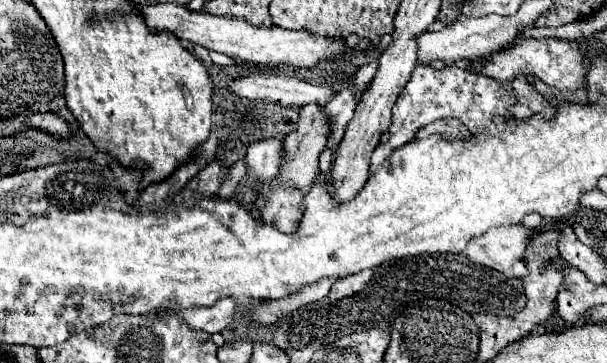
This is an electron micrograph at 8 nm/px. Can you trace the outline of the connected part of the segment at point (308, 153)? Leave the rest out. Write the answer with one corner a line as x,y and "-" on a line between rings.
304,105
298,127
286,139
286,161
278,177
294,183
302,191
308,189
318,175
318,155
328,135
328,123
322,111
324,107
320,105

